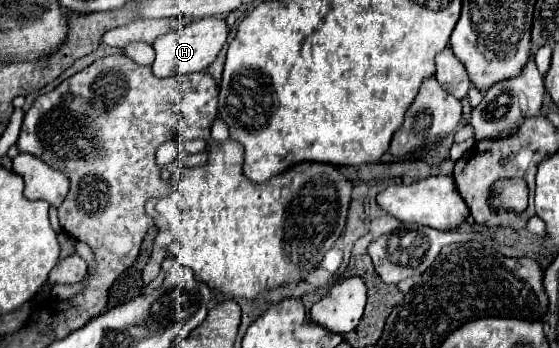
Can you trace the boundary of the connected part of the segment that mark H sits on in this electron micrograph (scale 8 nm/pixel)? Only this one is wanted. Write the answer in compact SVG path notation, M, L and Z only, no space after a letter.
M204 17L200 21L194 21L192 25L186 25L182 29L176 29L172 33L166 33L154 41L156 61L152 65L156 77L172 77L180 73L196 73L210 67L210 63L216 59L220 49L224 47L228 37L226 21L220 17Z

